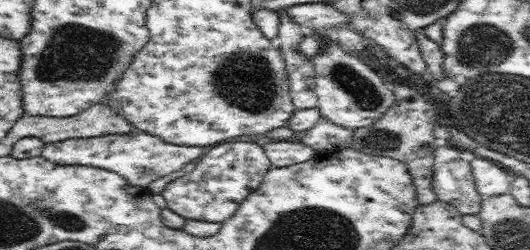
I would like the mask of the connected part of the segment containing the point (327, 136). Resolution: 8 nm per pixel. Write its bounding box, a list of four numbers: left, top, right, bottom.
[301,118,353,152]

